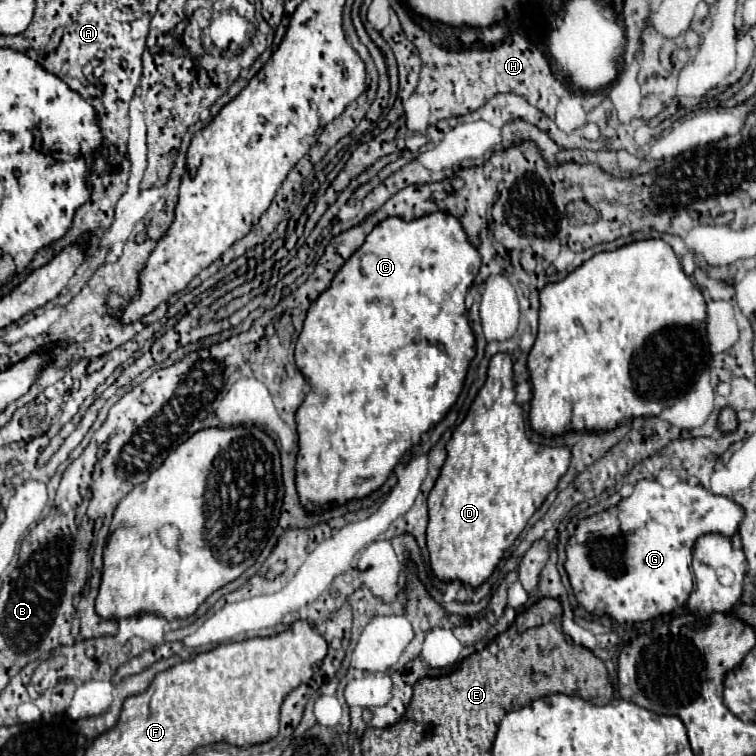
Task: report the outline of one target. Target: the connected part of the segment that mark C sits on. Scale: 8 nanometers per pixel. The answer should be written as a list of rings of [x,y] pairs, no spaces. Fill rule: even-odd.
[[[430,213],[414,221],[404,221],[398,217],[388,217],[382,223],[378,223],[372,233],[366,237],[364,245],[344,263],[344,267],[336,273],[330,289],[326,289],[316,305],[308,309],[304,329],[296,341],[296,365],[302,371],[302,375],[310,383],[310,393],[302,401],[302,405],[296,411],[296,429],[298,429],[298,455],[296,455],[296,489],[300,503],[308,513],[322,513],[330,503],[344,505],[352,499],[362,499],[374,493],[384,485],[388,475],[394,471],[398,461],[412,449],[412,445],[420,443],[420,437],[436,423],[444,419],[444,415],[450,411],[450,407],[456,403],[456,397],[462,389],[468,363],[472,361],[476,347],[474,347],[474,335],[468,325],[464,297],[478,275],[480,269],[480,255],[476,247],[468,241],[468,235],[464,233],[460,221],[452,217],[450,213]]]

